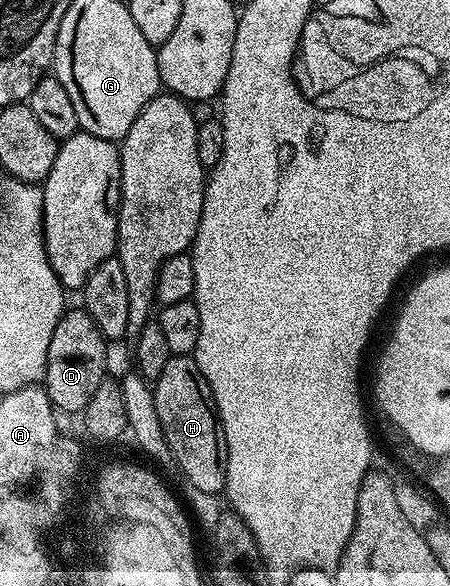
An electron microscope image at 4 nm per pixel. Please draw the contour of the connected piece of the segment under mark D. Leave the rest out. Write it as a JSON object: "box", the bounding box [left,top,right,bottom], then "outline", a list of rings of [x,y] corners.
{"box":[44,308,108,414],"outline":[[[67,308],[62,318],[56,323],[56,331],[52,331],[52,339],[48,343],[48,363],[46,364],[46,380],[44,388],[55,410],[66,413],[81,414],[88,407],[88,399],[96,387],[107,376],[106,348],[108,342],[103,337],[96,323],[86,314],[85,308]]]}

